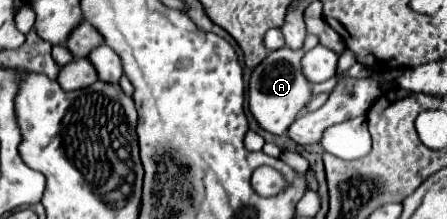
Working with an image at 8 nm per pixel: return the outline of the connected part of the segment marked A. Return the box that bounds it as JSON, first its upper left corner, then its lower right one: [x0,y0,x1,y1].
[249,33,319,135]

